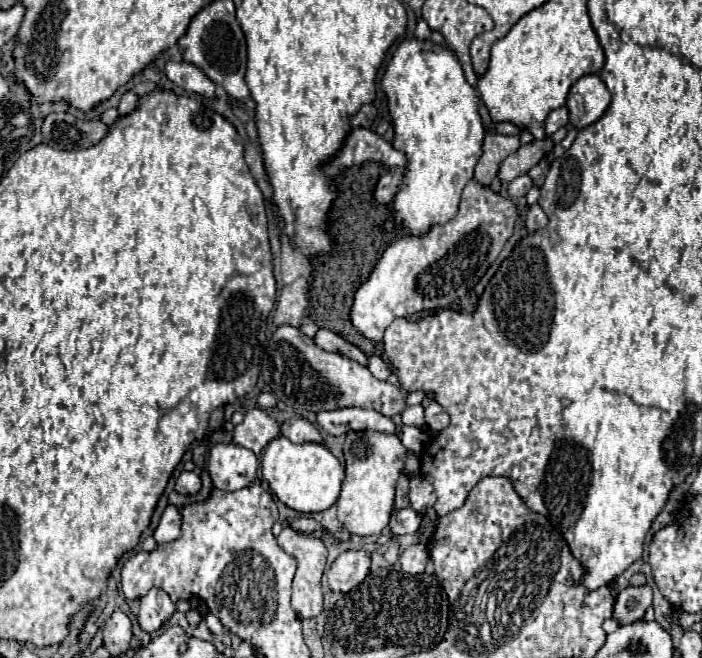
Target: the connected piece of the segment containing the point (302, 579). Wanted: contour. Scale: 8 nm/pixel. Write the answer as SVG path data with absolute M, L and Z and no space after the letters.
M283 528L283 532L277 536L279 546L297 558L297 572L293 578L293 600L291 608L299 618L317 618L323 612L323 586L321 586L321 576L327 564L327 548L323 540L317 540L313 536L297 534L293 528Z

